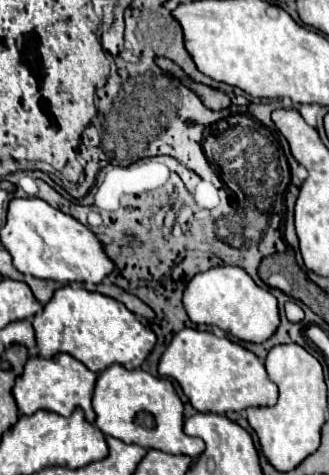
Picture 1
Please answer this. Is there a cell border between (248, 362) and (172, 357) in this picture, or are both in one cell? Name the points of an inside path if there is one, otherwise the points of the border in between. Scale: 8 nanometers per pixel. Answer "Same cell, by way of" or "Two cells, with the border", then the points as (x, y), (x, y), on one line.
Same cell, by way of (212, 378)

